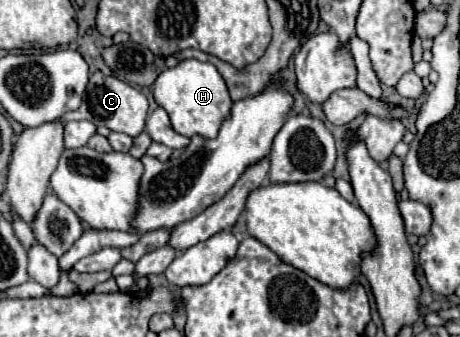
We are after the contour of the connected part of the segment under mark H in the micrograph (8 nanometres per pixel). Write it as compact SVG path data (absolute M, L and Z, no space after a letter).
M185 59L177 67L165 69L153 83L153 95L155 101L169 113L173 129L177 129L177 133L185 137L199 135L213 139L233 107L229 89L217 67L213 63L201 63L197 59Z

